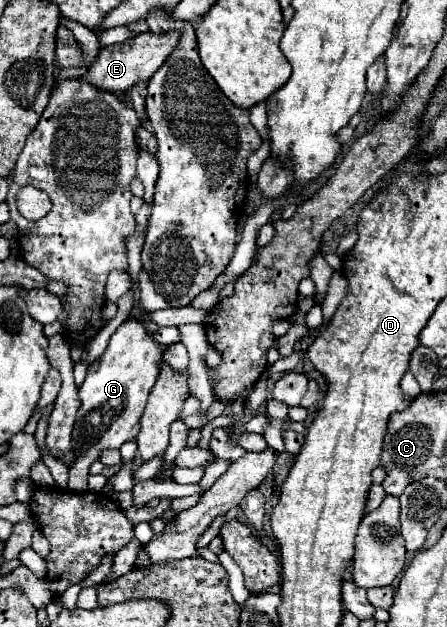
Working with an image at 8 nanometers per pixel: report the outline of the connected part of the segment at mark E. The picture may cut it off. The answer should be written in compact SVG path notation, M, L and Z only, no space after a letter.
M172 30L166 34L152 34L152 32L144 32L138 34L122 44L112 44L112 46L104 46L96 58L96 62L88 68L88 74L82 78L88 84L100 88L100 90L128 90L130 86L138 84L138 82L148 82L150 76L166 62L166 58L170 56L170 52L176 48L180 40L180 32Z

